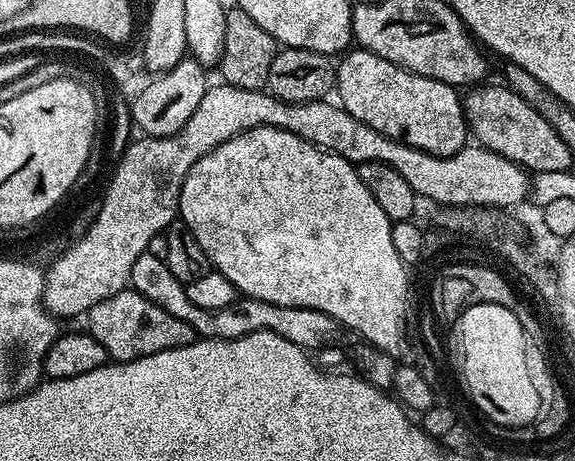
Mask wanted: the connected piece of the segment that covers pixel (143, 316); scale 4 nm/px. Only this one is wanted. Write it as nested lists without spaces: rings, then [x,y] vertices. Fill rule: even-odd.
[[[132,289],[115,293],[111,298],[99,301],[87,313],[87,330],[90,335],[103,345],[106,356],[118,363],[135,361],[139,357],[147,357],[151,353],[163,353],[167,349],[179,349],[183,345],[197,342],[199,336],[187,321],[179,321],[179,317],[171,317],[167,309],[159,309],[147,297],[143,297]]]

